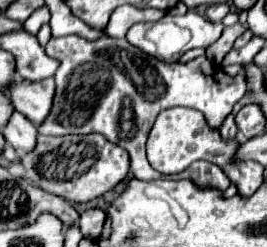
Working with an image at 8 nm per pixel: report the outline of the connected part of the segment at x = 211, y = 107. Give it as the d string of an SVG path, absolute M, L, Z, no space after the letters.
M76 34L60 36L60 38L52 36L46 44L46 54L52 54L52 58L58 58L60 68L58 68L58 74L54 76L56 96L54 96L54 106L52 106L50 118L46 118L46 122L42 126L38 126L38 132L48 134L48 136L98 132L98 134L106 136L106 140L128 150L130 160L132 160L132 174L138 180L156 180L162 176L160 172L156 172L150 166L150 162L146 158L146 138L148 138L148 132L150 132L156 116L160 114L160 110L174 108L174 106L194 108L204 114L208 126L222 126L226 116L232 112L232 106L246 92L242 74L230 78L230 76L222 74L222 68L218 68L218 66L212 68L210 60L206 56L194 58L190 62L162 62L154 56L144 54L142 50L138 50L136 46L126 42L126 38L104 36L102 40L90 42Z

